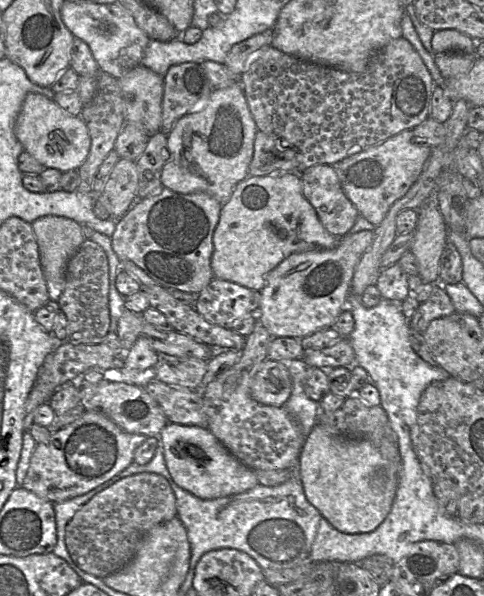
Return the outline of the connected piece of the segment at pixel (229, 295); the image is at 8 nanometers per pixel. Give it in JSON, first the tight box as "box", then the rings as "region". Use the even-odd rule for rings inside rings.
{"box":[194,277,260,329],"region":[[[214,277],[195,297],[194,308],[207,322],[233,329],[237,320],[257,315],[260,298],[260,291]]]}

